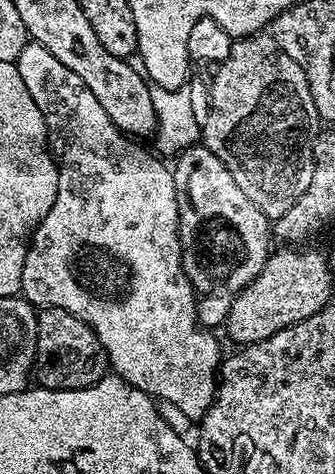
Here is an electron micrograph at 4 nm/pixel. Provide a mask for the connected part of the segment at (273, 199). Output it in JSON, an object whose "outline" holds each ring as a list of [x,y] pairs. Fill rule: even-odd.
{"outline":[[[268,32],[235,39],[228,58],[215,70],[212,107],[202,122],[202,145],[226,164],[238,188],[268,219],[281,218],[314,180],[316,157],[308,134],[317,133],[318,119],[306,72],[278,48]]]}

